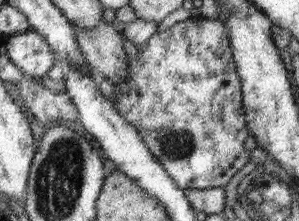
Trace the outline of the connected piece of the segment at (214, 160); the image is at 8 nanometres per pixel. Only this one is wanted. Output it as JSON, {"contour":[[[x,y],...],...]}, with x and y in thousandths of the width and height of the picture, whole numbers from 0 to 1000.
{"contour":[[[679,77],[599,95],[559,136],[525,136],[458,231],[458,267],[428,267],[428,367],[381,376],[388,489],[468,593],[605,855],[753,846],[843,701],[813,674],[813,638],[833,620],[826,520],[813,520],[813,371],[789,326],[776,190],[749,104]]]}

